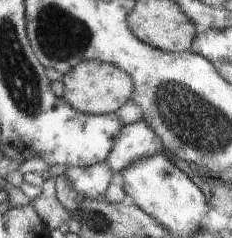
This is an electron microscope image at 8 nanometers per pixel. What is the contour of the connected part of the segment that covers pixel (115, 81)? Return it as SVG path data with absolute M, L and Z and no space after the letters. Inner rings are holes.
M85 60L63 74L63 97L72 107L87 114L111 114L126 105L135 93L135 80L132 75L117 65L99 60Z

